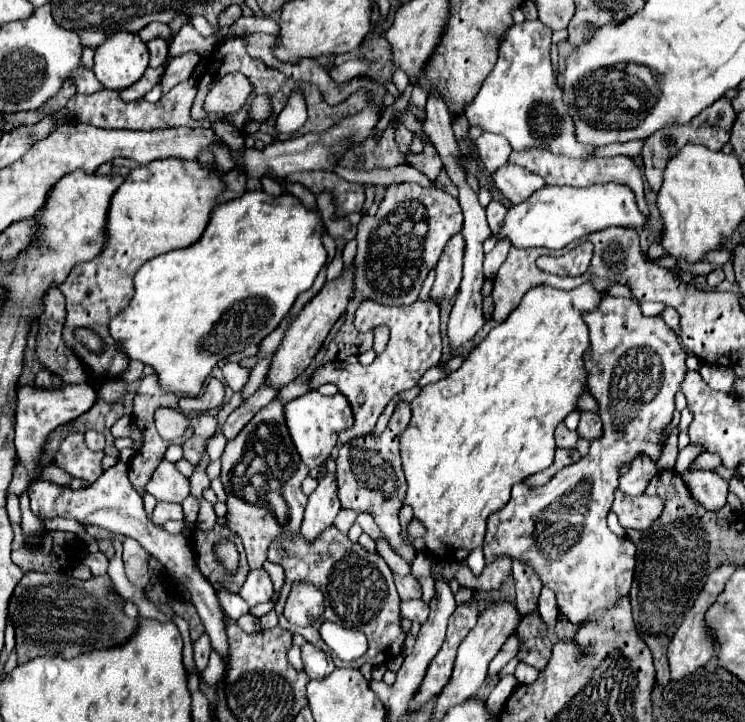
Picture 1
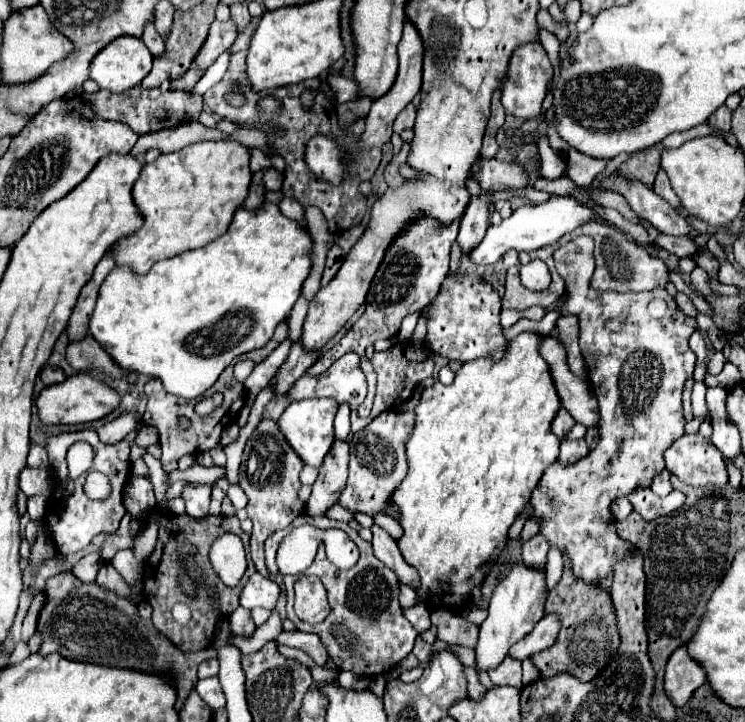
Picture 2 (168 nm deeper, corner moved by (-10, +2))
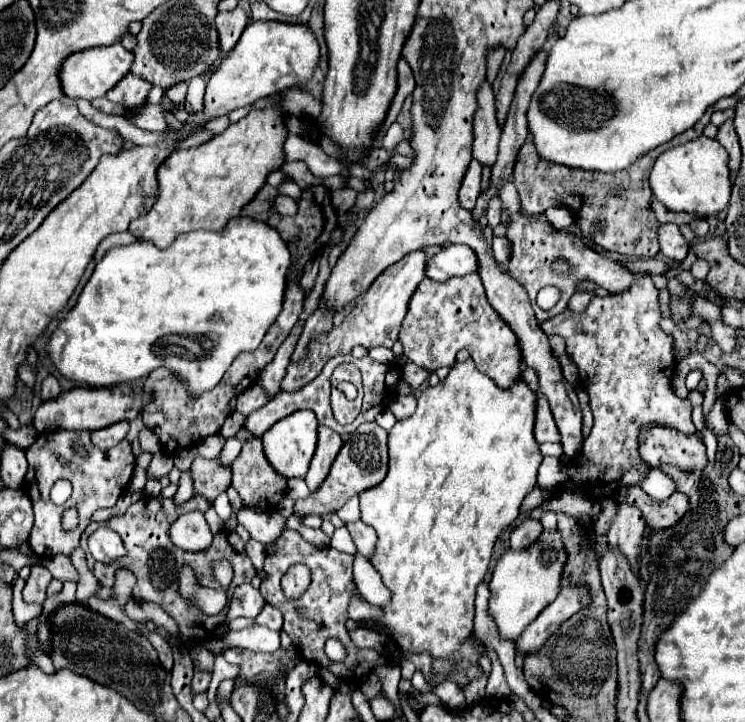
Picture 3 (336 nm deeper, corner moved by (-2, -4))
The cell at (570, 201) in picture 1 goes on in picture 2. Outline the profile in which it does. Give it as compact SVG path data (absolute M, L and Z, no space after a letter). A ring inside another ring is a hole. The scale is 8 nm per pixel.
M552 196L548 202L544 204L526 204L520 206L518 210L512 212L510 218L502 220L498 226L490 226L484 240L466 254L468 260L472 260L478 266L486 266L486 264L494 264L496 260L500 260L504 256L504 252L508 250L538 250L542 246L548 246L552 242L556 242L560 236L564 236L566 232L572 232L574 228L590 222L594 218L592 210L586 206L578 206L578 202L570 196Z

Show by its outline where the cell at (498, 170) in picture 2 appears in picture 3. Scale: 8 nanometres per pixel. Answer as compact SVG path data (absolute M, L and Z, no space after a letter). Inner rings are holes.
M478 160L470 162L470 168L464 176L462 188L460 188L460 204L466 210L472 210L476 204L476 198L480 194L480 182L482 182L482 164Z

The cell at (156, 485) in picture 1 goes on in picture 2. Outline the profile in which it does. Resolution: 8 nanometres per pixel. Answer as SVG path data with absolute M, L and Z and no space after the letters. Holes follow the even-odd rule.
M190 484L182 498L186 500L186 514L194 520L208 518L208 504L210 504L210 484Z

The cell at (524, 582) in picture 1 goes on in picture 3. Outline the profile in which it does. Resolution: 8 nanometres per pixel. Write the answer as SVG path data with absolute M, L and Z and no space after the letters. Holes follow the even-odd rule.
M524 520L510 536L510 546L512 550L526 550L530 548L530 544L534 544L534 540L538 540L538 536L542 534L542 524L538 520Z

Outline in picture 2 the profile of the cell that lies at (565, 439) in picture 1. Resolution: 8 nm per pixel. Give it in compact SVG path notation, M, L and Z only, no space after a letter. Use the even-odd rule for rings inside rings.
M560 408L558 410L558 414L554 416L554 424L552 424L552 432L558 436L558 438L564 438L568 432L570 432L570 428L574 426L574 420L572 420L572 416L564 410L564 408Z

